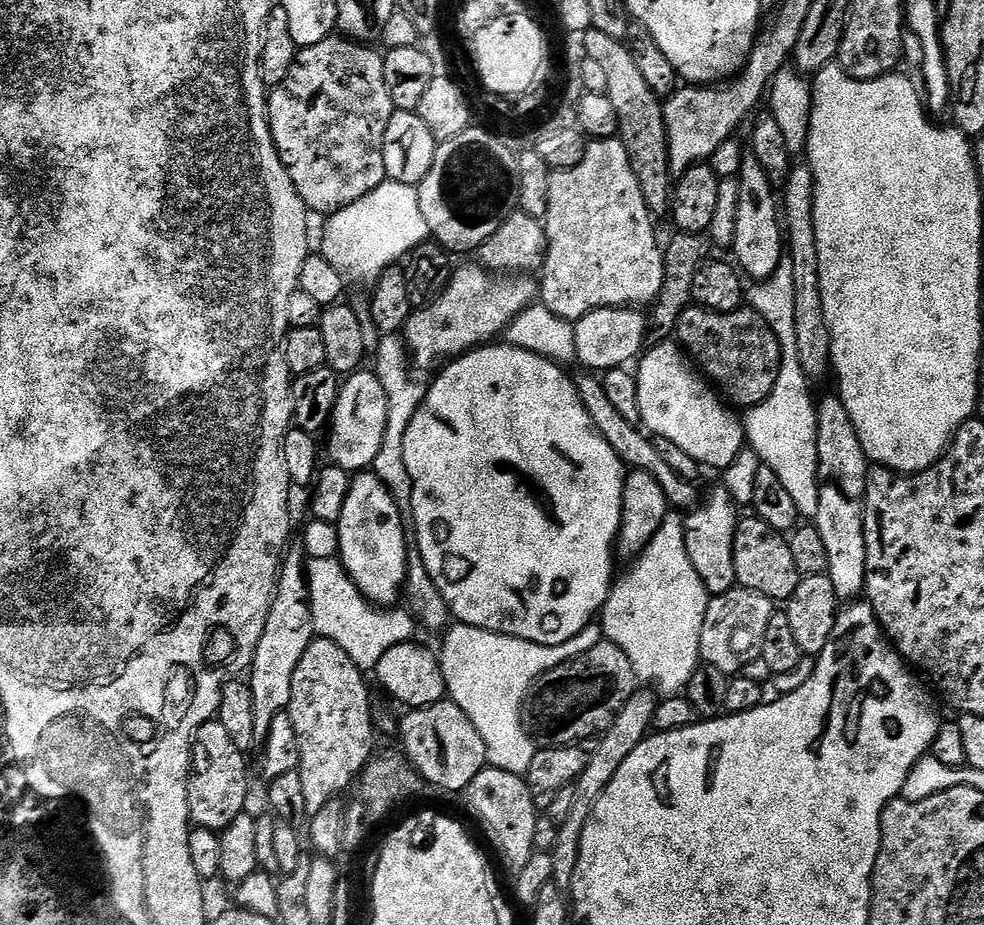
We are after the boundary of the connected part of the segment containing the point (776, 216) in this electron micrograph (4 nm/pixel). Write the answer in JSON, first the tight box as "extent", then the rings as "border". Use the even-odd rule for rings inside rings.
{"extent":[731,154,786,281],"border":[[[751,154],[745,155],[738,186],[738,222],[734,230],[731,251],[736,252],[735,263],[749,281],[768,280],[786,256],[786,236],[782,231],[782,212],[778,207],[778,192],[766,178],[762,162]]]}

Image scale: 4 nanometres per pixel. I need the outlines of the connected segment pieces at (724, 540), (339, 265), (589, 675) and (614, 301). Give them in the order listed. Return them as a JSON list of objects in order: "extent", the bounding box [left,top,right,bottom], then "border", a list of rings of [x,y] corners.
[{"extent":[684,486,738,597],"border":[[[716,486],[703,500],[704,497],[684,516],[686,554],[690,554],[690,563],[694,565],[698,578],[702,578],[702,586],[706,586],[709,597],[714,597],[737,587],[734,574],[734,534],[738,523],[738,506],[723,486]]]},{"extent":[319,179,429,285],"border":[[[385,179],[366,198],[350,202],[342,210],[331,213],[324,224],[324,241],[319,251],[326,262],[338,270],[345,281],[357,280],[371,285],[392,264],[400,264],[419,244],[429,239],[426,218],[422,218],[420,193],[411,184]]]},{"extent":[522,639,638,748],"border":[[[600,639],[586,654],[554,666],[532,684],[524,699],[522,719],[529,736],[542,748],[578,744],[599,737],[612,725],[614,718],[638,690],[638,681],[630,658],[609,640]]]},{"extent":[538,138,664,322],"border":[[[618,138],[610,140],[593,140],[588,145],[586,154],[578,166],[570,170],[553,172],[550,178],[550,198],[548,199],[548,214],[542,221],[548,235],[548,256],[544,260],[543,275],[538,284],[539,303],[546,306],[546,310],[558,314],[558,318],[573,322],[583,318],[599,308],[632,308],[633,306],[652,306],[659,298],[662,290],[662,278],[664,277],[664,254],[661,241],[656,241],[656,228],[652,212],[646,206],[646,198],[642,198],[642,186],[638,186],[638,178],[634,178],[634,166],[630,166],[630,158],[626,154],[626,146]]]}]

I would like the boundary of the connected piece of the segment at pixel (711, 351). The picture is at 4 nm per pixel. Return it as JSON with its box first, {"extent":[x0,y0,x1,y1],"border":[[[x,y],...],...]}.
{"extent":[674,306,785,410],"border":[[[699,306],[688,307],[678,318],[674,336],[679,347],[694,361],[695,367],[737,409],[747,410],[756,404],[761,404],[770,394],[770,390],[774,390],[774,382],[778,382],[780,362],[784,359],[785,349],[781,348],[774,330],[770,330],[762,314],[758,314],[753,308],[744,306],[739,312],[708,312]]]}

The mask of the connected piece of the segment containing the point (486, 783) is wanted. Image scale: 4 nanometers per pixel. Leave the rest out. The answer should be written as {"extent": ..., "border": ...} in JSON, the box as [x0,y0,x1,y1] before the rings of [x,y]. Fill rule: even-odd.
{"extent":[462,766,538,874],"border":[[[485,766],[474,777],[474,782],[470,782],[470,786],[464,788],[462,799],[464,799],[465,806],[468,807],[469,814],[480,823],[485,838],[492,843],[497,858],[509,868],[509,873],[515,874],[523,870],[526,862],[530,862],[530,858],[536,852],[534,834],[538,815],[538,809],[534,806],[534,798],[530,798],[527,779],[518,774],[510,774],[510,770],[498,770],[491,766]]]}

